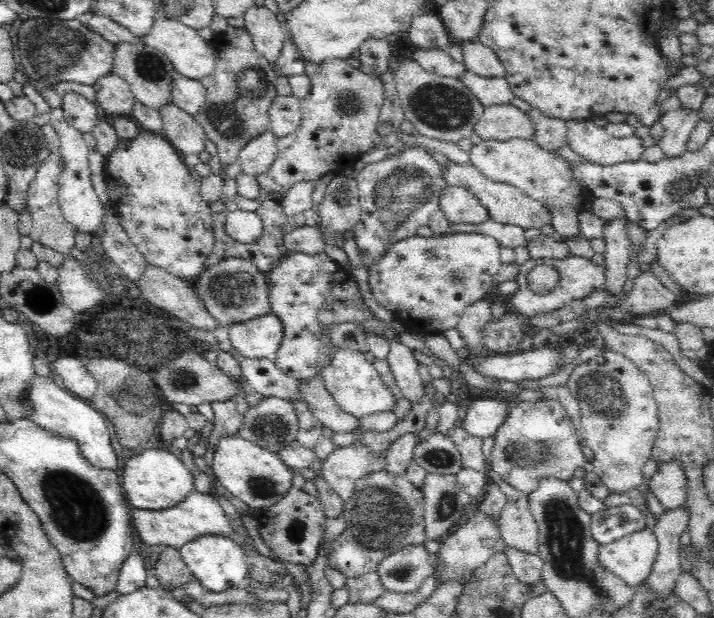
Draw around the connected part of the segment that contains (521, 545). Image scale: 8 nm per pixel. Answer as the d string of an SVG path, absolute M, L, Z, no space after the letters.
M528 494L518 500L508 499L500 512L498 525L508 547L538 553L538 525L529 510Z

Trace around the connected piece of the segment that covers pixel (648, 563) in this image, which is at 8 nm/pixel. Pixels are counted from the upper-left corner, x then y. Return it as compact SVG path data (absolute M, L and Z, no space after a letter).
M648 527L608 544L599 544L600 566L620 577L628 586L638 587L653 569L659 542Z

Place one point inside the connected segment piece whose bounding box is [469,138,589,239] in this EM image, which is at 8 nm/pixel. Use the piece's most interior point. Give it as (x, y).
(546, 176)

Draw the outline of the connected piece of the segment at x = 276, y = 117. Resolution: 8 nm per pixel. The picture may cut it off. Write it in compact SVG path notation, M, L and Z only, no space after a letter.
M278 95L269 110L271 131L276 138L292 134L301 123L302 109L300 99L294 95Z

